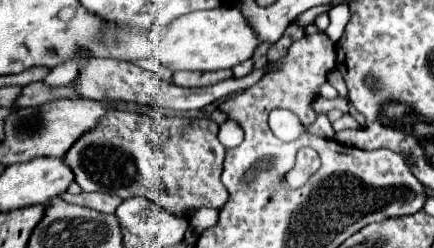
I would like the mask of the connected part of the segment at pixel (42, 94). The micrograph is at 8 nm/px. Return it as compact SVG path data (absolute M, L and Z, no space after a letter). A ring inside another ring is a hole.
M31 82L23 88L23 92L17 98L17 108L25 108L25 106L41 106L45 102L57 100L57 98L77 98L77 92L73 92L73 86L65 86L65 88L47 88L41 82Z

